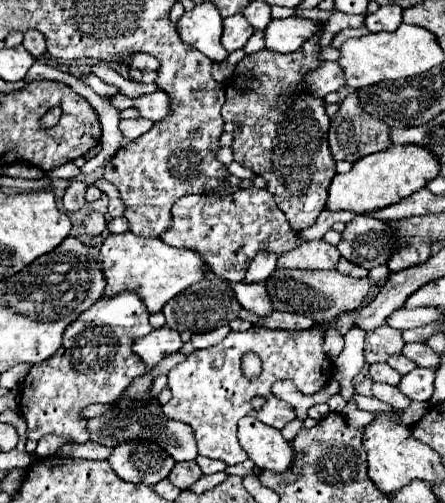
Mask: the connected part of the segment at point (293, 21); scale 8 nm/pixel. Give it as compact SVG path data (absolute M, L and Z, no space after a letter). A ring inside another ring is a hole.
M299 16L271 20L263 30L265 48L271 52L295 52L309 36L317 32L315 20L305 20Z

